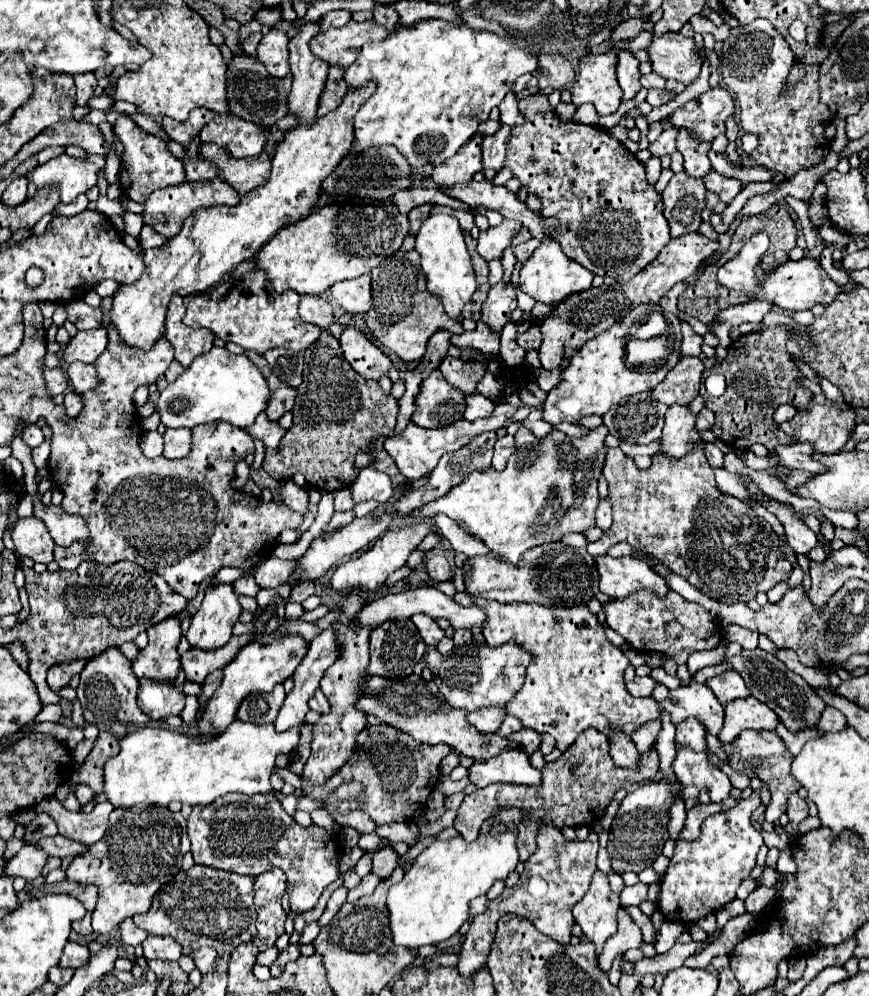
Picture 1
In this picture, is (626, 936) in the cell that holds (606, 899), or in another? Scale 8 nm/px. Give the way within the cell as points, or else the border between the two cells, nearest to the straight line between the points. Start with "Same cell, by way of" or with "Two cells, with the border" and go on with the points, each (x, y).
Two cells, with the border (598, 952), (601, 951), (601, 949), (604, 947), (604, 944), (612, 936), (614, 936), (614, 934), (616, 934), (617, 913), (621, 907)

